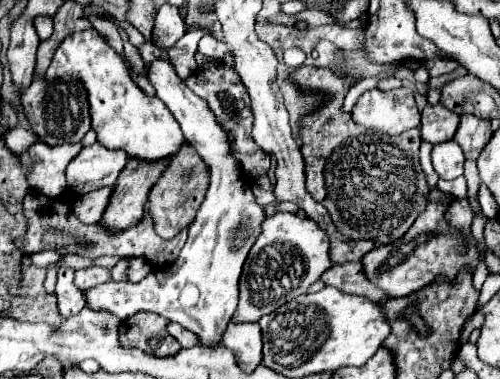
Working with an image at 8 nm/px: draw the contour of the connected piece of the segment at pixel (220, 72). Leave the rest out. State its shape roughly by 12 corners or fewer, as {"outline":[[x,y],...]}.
{"outline":[[196,70],[186,86],[208,102],[232,154],[256,180],[270,154],[252,138],[250,96],[236,70]]}

